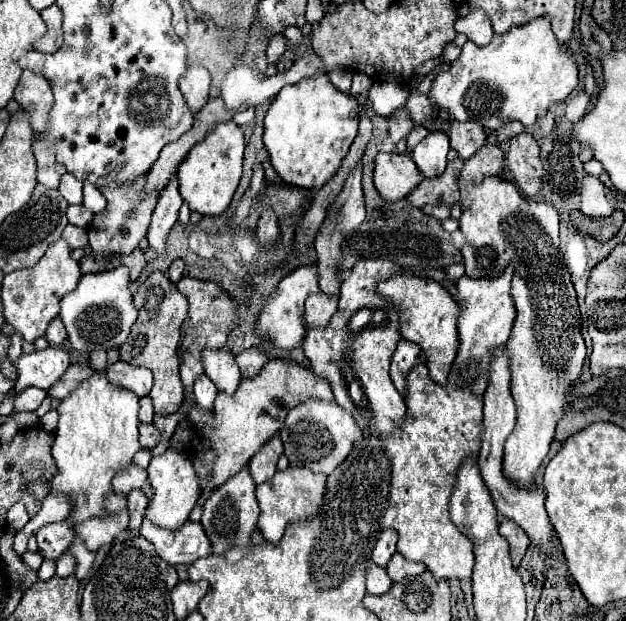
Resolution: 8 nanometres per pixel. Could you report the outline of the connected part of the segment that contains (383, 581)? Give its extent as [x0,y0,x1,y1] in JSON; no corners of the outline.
[367,562,393,596]

